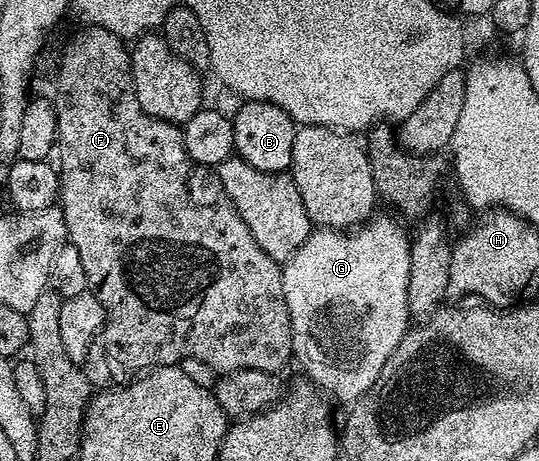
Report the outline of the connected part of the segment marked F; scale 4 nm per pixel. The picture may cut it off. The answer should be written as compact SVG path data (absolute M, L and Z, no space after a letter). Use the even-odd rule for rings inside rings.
M93 25L90 27L80 28L81 31L67 45L67 50L63 53L63 58L59 61L59 78L55 81L55 93L53 92L53 100L55 110L57 111L57 131L59 139L57 142L57 168L59 171L59 195L57 198L58 204L63 210L65 227L67 228L67 240L70 245L77 247L77 251L81 255L81 264L85 266L85 275L87 276L87 288L91 294L101 303L103 308L103 316L105 318L101 330L101 345L103 341L103 349L93 347L87 353L85 362L86 372L89 374L89 380L92 386L99 387L104 384L103 372L107 372L107 377L112 386L126 385L136 375L142 374L144 371L157 365L179 365L183 363L186 357L192 357L195 361L200 361L203 365L208 365L211 369L216 369L216 374L232 373L233 371L241 371L242 369L252 369L253 371L265 371L266 373L278 374L279 369L283 369L292 360L291 352L291 324L289 323L289 307L285 303L285 287L283 286L283 270L280 262L275 261L265 253L257 243L257 239L253 239L253 231L249 231L249 227L245 225L245 219L241 219L241 215L237 211L237 207L233 207L233 203L229 199L229 195L225 195L225 187L221 187L221 179L218 172L214 168L199 165L192 159L185 149L185 139L183 138L182 128L168 121L157 119L153 115L149 115L141 107L141 103L137 103L137 91L133 87L133 71L131 70L131 55L126 45L124 38L113 35L113 31L103 29L100 26Z

